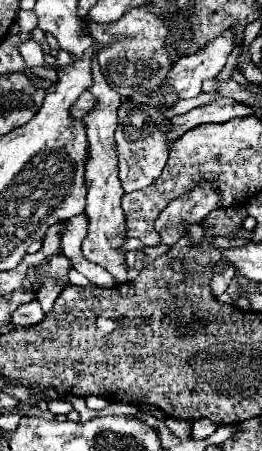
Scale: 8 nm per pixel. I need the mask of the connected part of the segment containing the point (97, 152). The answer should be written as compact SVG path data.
M93 59L93 87L91 93L97 97L97 107L83 117L85 125L87 125L87 141L91 145L91 159L87 161L87 207L85 213L89 217L89 233L83 241L83 255L89 261L95 261L97 265L101 265L103 269L107 269L117 283L125 283L127 281L127 261L125 261L125 231L127 231L127 223L125 223L125 215L121 209L121 197L125 195L121 181L117 177L117 151L115 151L115 139L113 133L117 129L117 109L123 103L123 99L107 85L107 81L103 79L103 73L99 71L97 61Z

